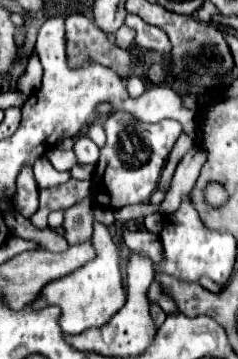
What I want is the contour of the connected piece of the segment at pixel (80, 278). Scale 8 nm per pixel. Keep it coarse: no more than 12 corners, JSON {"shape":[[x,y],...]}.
{"shape":[[95,221],[97,257],[43,287],[67,335],[105,325],[127,301],[121,257]]}

